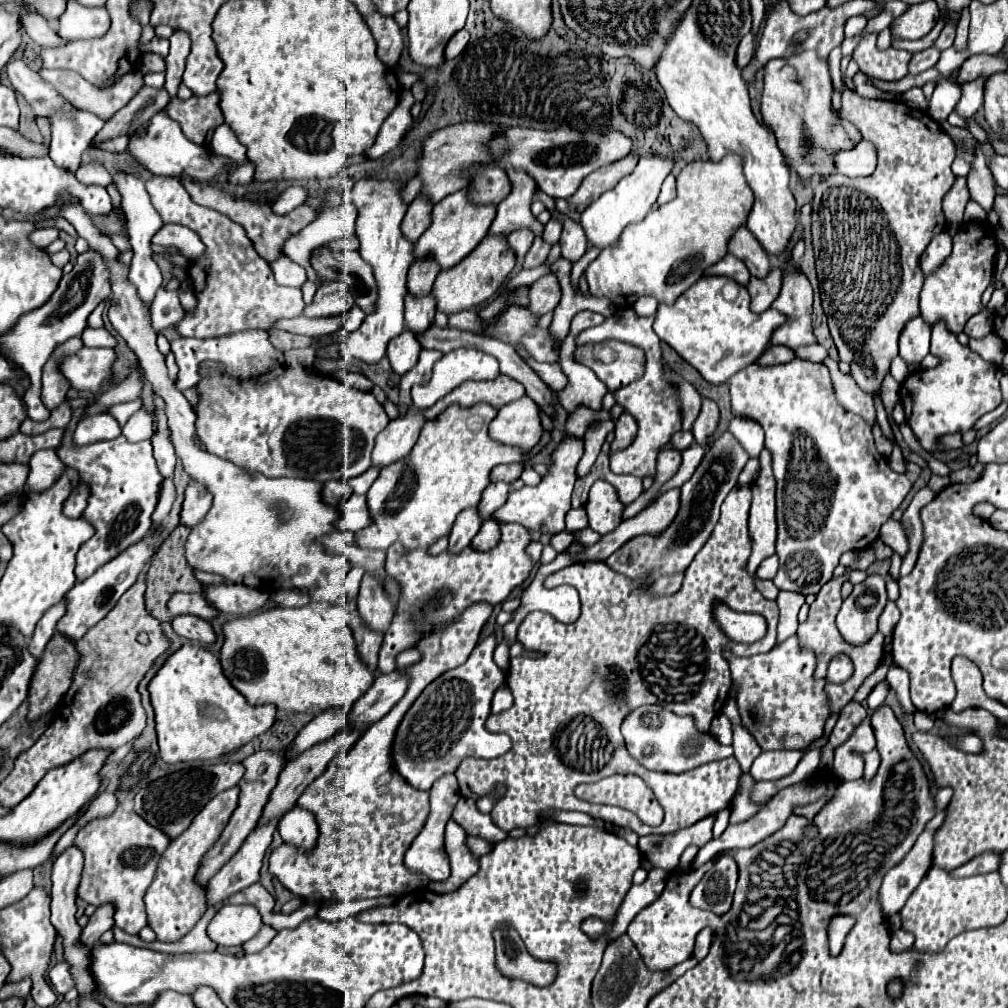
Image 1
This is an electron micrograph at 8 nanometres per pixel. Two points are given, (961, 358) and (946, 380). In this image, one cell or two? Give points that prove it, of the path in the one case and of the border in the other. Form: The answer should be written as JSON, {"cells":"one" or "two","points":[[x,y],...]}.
{"cells":"one","points":[[956,369]]}

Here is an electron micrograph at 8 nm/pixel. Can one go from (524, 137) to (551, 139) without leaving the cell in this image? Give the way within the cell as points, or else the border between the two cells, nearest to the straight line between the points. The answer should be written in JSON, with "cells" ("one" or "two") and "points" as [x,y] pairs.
{"cells":"one","points":[[537,135]]}

